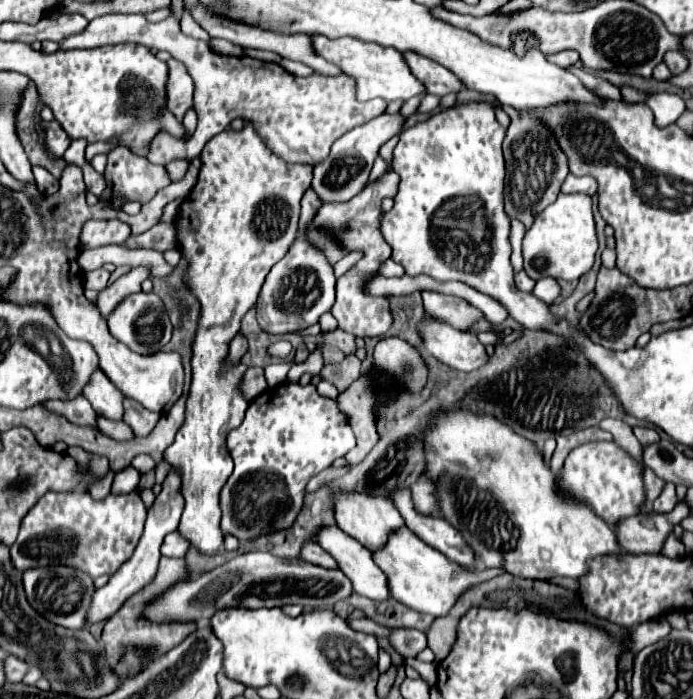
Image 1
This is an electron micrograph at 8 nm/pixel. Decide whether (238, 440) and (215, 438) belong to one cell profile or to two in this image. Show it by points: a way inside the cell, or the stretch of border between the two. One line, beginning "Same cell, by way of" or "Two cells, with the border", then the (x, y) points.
Two cells, with the border (221, 519), (220, 493), (234, 470), (234, 462), (231, 454), (229, 454), (226, 441), (229, 432), (238, 428), (243, 423), (250, 403)

